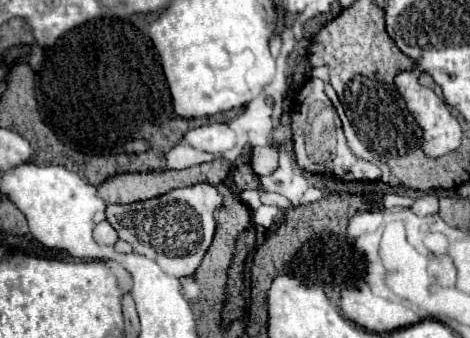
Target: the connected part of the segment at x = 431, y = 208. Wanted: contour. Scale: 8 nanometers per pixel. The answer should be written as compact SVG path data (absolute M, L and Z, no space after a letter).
M424 194L424 196L416 198L412 210L414 210L414 214L418 214L418 216L436 214L436 212L438 212L438 198L436 198L434 194Z

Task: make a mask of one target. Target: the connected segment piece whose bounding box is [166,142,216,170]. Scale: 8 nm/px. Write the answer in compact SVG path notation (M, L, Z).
M182 142L178 146L174 146L168 154L166 154L166 164L172 170L184 170L196 164L204 164L204 162L212 162L216 156L208 154L208 152L200 152L196 148L192 148L190 144Z

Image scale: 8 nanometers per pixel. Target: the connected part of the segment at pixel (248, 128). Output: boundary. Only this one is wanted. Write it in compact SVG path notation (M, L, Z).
M266 94L254 98L250 104L246 104L244 112L230 122L230 128L236 132L240 144L266 146L268 142L272 142L274 122L270 98Z

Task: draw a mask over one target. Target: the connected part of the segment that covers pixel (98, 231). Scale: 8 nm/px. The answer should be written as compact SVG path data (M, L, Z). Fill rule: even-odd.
M104 220L104 222L96 224L96 228L94 228L94 240L96 240L98 244L114 246L114 242L118 240L118 234L116 234L116 230L112 228L112 224L110 224L108 220Z

